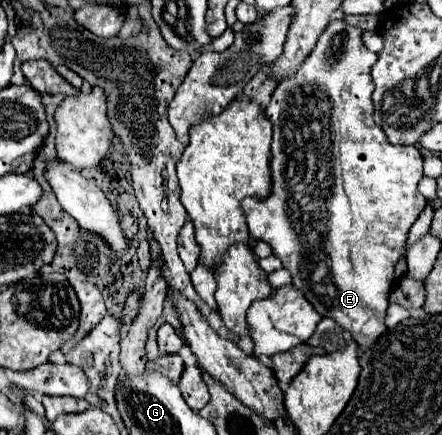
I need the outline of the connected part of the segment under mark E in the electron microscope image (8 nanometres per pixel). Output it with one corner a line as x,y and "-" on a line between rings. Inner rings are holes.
344,19
332,21
326,31
320,35
316,49
312,55
300,65
298,73
284,83
280,83
272,95
270,105
266,107
266,117
274,127
274,139
272,139
272,159
270,159
270,169
272,169
272,193
266,201
258,199
244,199
242,207
248,219
248,229
252,239
256,241
266,241
272,245
272,253
282,261
284,269
290,271
294,287
304,293
304,297
314,305
314,309
322,317
332,317
344,331
352,335
352,339
358,343
360,349
372,347
378,341
378,335
386,331
386,309
388,309
388,295
392,289
392,279
394,279
394,265
404,253
406,237
412,227
412,223
420,217
422,209
426,207
426,199
418,191
418,181
422,179
422,155
416,147
408,145
392,145
388,143
384,131
374,123
372,119
372,93
374,93
374,81
372,81
372,65
378,61
378,53
368,51
368,47
362,41
362,31
358,27
350,27

